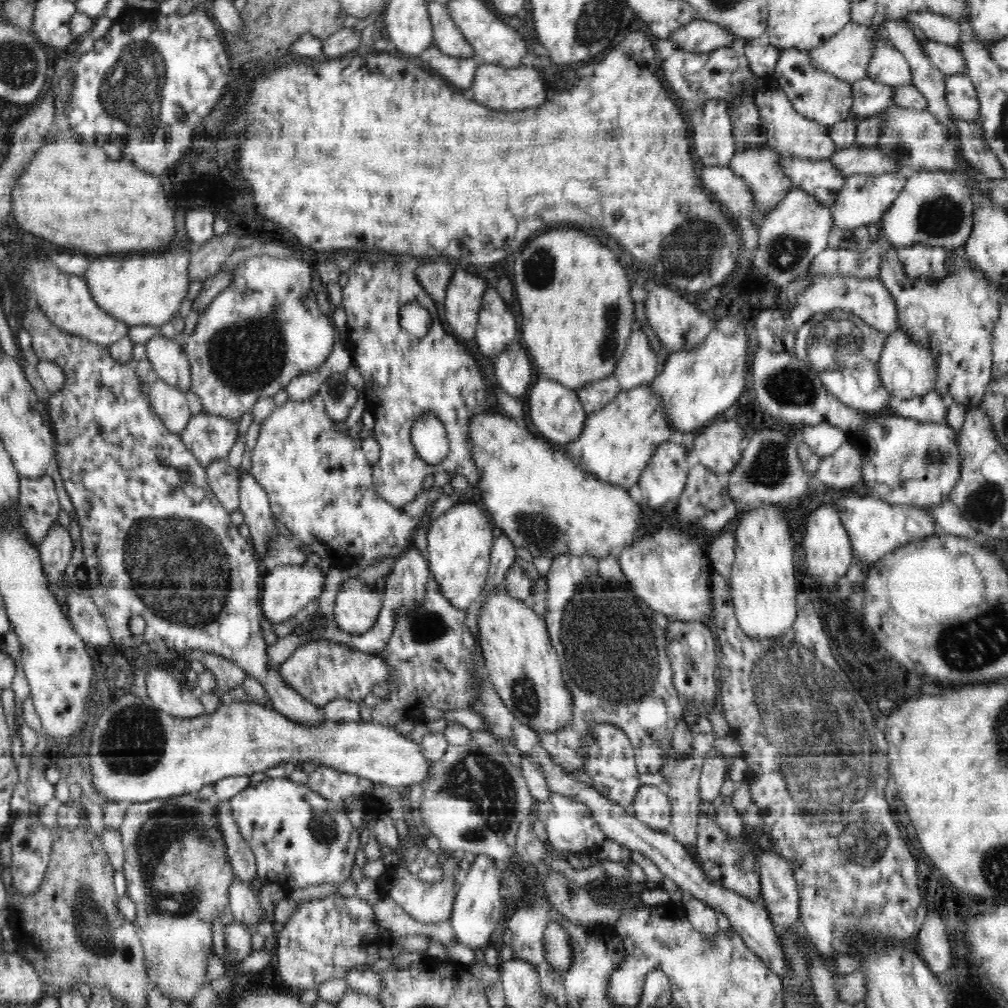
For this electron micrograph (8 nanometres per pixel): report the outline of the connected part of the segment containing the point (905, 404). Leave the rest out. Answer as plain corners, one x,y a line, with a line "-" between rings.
935,391
928,392
922,396
916,396
916,398
910,399
892,399
888,408
893,410
894,415
902,416
904,418
914,419
915,421
922,423
946,423
946,415
948,412
949,401
945,398
940,398
939,394

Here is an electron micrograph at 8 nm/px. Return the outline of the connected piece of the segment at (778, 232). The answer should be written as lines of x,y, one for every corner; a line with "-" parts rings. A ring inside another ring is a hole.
792,189
766,214
760,226
758,250
752,251
752,262
778,288
787,288
790,281
800,280
809,273
818,254
829,248
833,223
830,206
818,204
814,196
804,190

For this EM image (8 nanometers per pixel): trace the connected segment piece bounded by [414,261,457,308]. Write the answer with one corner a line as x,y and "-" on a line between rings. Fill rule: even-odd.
426,262
414,267
416,279
426,289
428,296
441,308
446,298
446,288
454,274
456,265
450,262

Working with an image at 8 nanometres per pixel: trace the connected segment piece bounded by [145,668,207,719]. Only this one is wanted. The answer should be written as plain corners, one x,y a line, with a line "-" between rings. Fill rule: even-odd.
154,668
146,676
147,693
156,708
183,719
206,715
198,691
182,688
168,670

